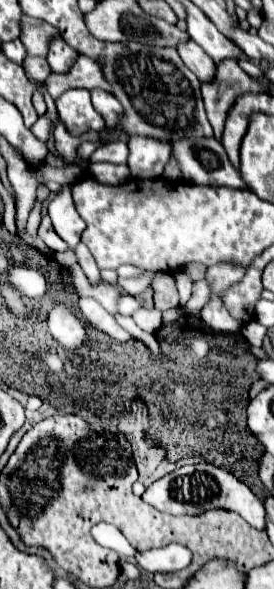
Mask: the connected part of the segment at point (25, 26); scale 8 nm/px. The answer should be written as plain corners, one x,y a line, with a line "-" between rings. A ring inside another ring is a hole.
23,17
19,39
21,39
27,55
45,57
47,55
47,43
49,43
49,39
57,37
57,35
59,35
57,29
51,27
49,23
33,19
33,17

